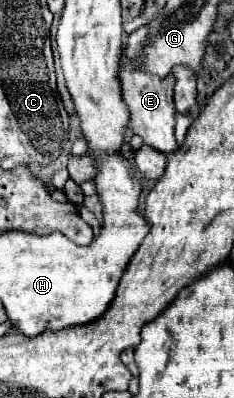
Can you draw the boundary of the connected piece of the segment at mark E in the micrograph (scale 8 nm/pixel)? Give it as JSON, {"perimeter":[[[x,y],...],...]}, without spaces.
{"perimeter":[[[140,27],[136,29],[132,35],[128,35],[128,45],[124,47],[124,55],[122,55],[122,91],[124,91],[124,101],[128,103],[130,109],[130,129],[140,135],[144,139],[146,145],[150,145],[152,149],[170,155],[178,149],[178,143],[174,139],[174,115],[176,109],[172,107],[172,75],[168,75],[166,79],[158,79],[156,75],[148,75],[142,71],[132,71],[128,67],[130,59],[140,57],[144,51],[148,39],[148,27]]]}

